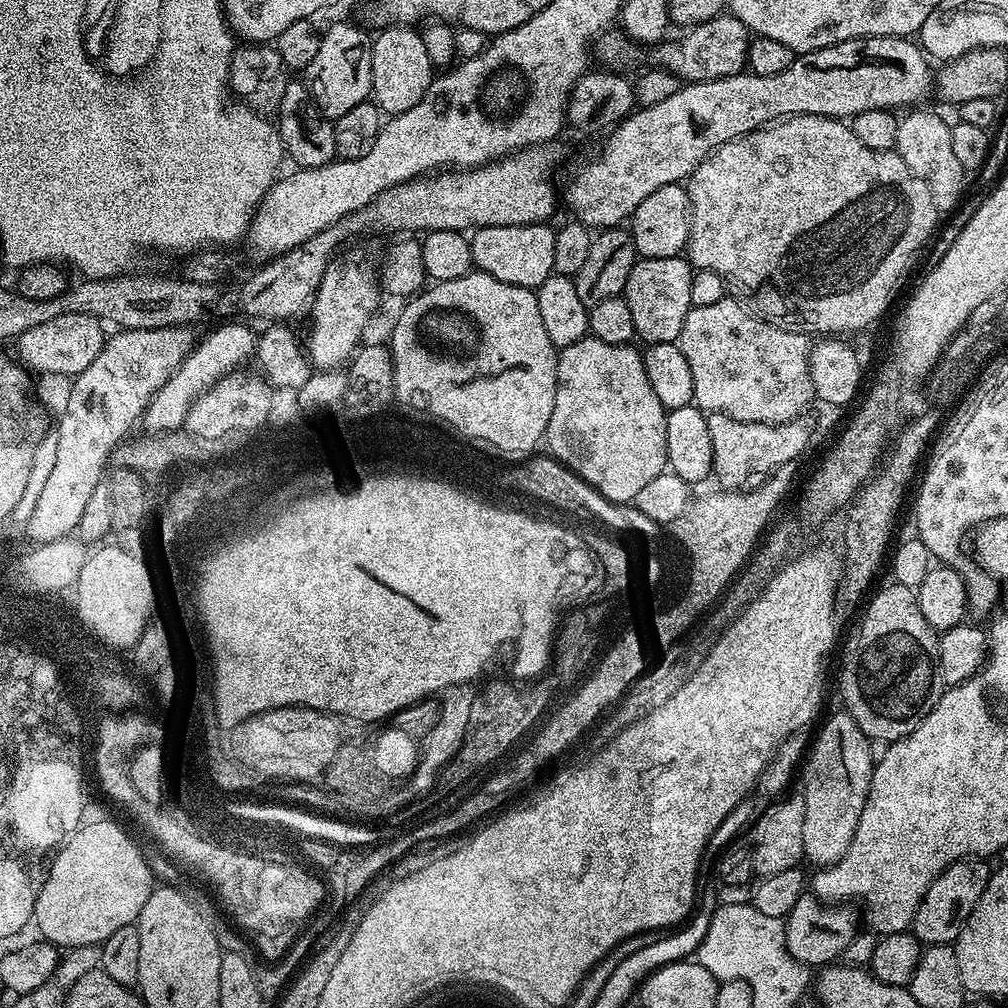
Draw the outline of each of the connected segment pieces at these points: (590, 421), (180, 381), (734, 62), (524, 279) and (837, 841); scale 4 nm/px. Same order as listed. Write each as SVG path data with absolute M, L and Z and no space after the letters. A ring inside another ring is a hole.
M589 334L574 346L559 349L554 410L543 443L548 444L553 459L576 472L613 504L635 501L638 490L665 471L667 421L668 412L654 394L639 347L611 344Z
M230 322L214 329L201 343L200 341L188 353L186 359L179 366L170 379L155 392L141 416L141 425L159 434L178 429L187 418L190 406L194 400L219 383L227 374L237 371L242 362L249 360L255 353L257 337L246 325Z
M721 14L712 20L689 27L685 32L688 33L681 38L680 44L676 40L669 39L651 49L651 63L655 67L676 73L684 82L726 78L745 71L750 31L736 16Z
M548 222L542 224L486 226L485 228L478 228L470 236L472 263L479 271L498 278L498 282L510 282L510 286L522 286L523 288L535 290L542 286L542 282L546 282L548 276L553 275L555 237L556 228Z
M840 710L815 733L810 751L802 764L806 802L806 826L804 827L804 854L816 866L831 866L850 850L850 842L858 830L862 810L872 781L874 767L873 745L864 731L847 711Z

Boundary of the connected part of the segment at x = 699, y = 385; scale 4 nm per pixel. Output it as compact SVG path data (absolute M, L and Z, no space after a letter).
M725 298L710 306L690 309L686 322L682 322L678 343L682 354L686 354L686 362L690 362L690 374L694 374L695 407L705 413L721 412L742 422L785 424L803 417L803 412L814 404L816 391L808 361L812 353L809 337L766 322L737 300Z

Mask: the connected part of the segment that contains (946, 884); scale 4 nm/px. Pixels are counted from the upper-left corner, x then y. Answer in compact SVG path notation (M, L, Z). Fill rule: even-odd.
M984 858L958 860L937 876L936 881L926 890L912 919L911 931L921 945L952 944L956 941L978 898L982 898L982 890L986 890L990 875L988 864L989 861Z

